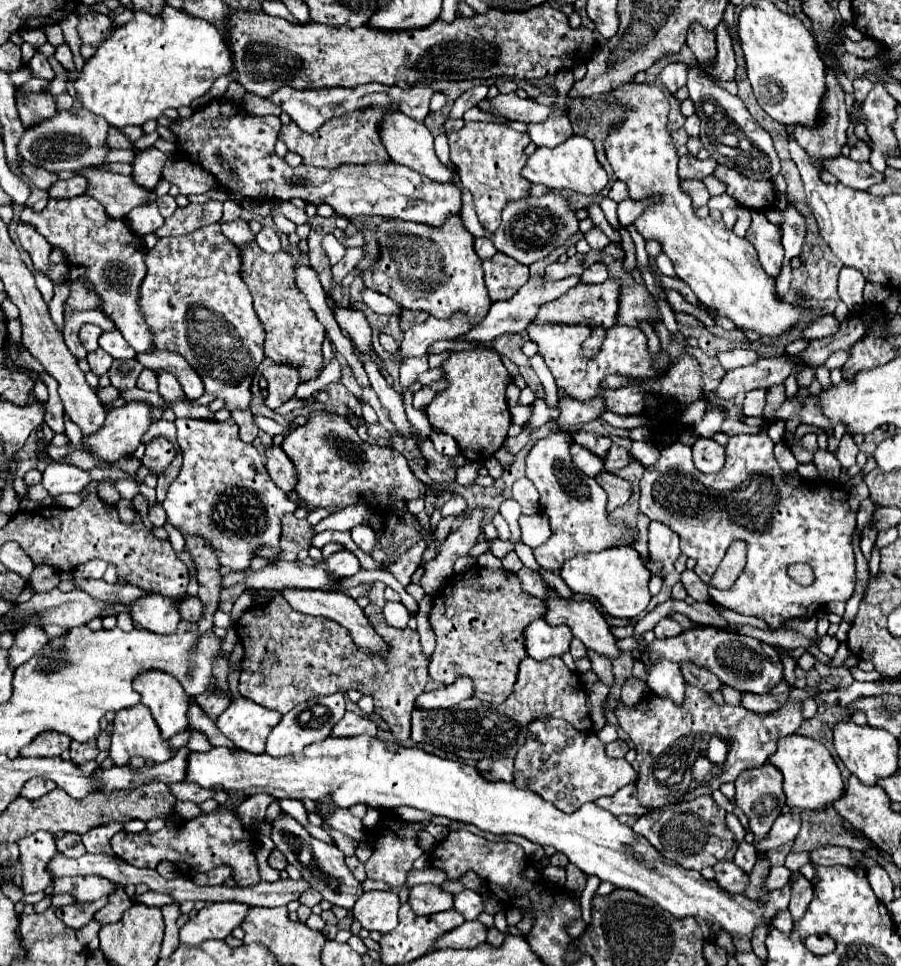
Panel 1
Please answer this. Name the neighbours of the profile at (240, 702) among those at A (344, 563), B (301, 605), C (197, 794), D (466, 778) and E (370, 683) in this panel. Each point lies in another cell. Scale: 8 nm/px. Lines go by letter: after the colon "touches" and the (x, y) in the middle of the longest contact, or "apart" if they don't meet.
A: apart
B: apart
C: apart
D: touches (249, 752)
E: touches (260, 704)

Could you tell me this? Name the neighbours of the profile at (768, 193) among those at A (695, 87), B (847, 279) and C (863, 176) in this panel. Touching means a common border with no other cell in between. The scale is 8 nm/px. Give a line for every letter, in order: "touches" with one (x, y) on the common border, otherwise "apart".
A: touches (743, 174)
B: apart
C: apart

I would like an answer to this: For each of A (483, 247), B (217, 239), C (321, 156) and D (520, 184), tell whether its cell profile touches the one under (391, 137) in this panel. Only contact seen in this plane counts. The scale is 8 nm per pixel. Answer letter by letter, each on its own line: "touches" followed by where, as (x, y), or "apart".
A: apart
B: apart
C: touches (379, 135)
D: touches (456, 169)

